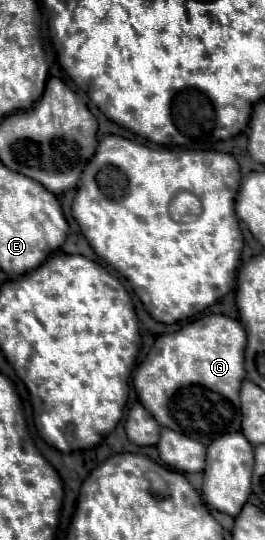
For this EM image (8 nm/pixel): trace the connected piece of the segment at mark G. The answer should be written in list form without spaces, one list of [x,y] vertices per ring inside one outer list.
[[[208,314],[178,332],[156,338],[146,360],[134,372],[142,406],[166,428],[208,446],[218,436],[240,430],[240,384],[244,370],[246,330],[224,314]]]

